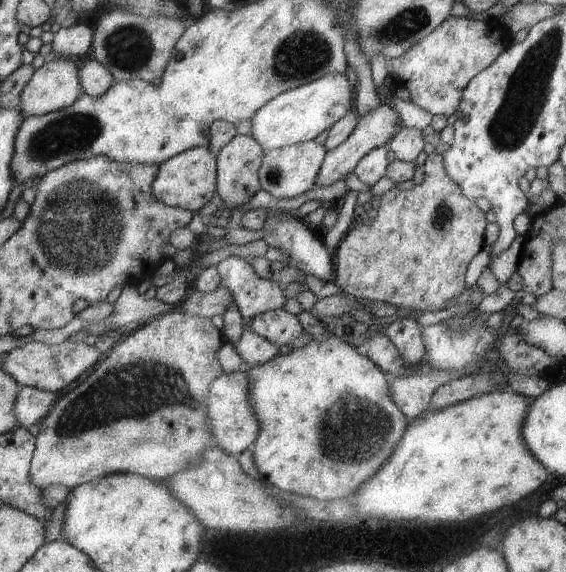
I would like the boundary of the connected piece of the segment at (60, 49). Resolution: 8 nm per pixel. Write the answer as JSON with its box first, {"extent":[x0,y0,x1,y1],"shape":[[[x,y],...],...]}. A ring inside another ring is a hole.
{"extent":[53,22,94,56],"shape":[[[77,22],[71,27],[62,27],[55,33],[53,51],[62,56],[84,56],[88,54],[94,32],[86,22]]]}

